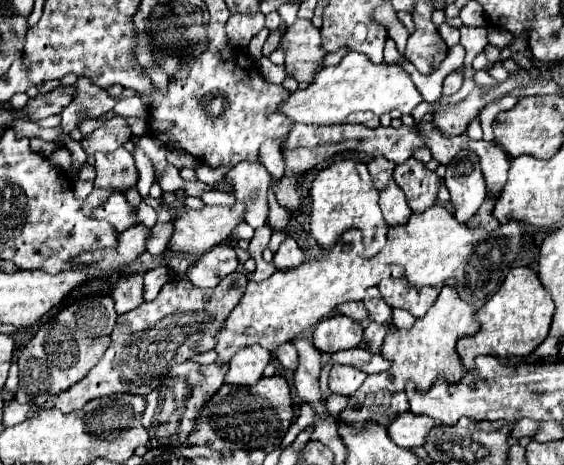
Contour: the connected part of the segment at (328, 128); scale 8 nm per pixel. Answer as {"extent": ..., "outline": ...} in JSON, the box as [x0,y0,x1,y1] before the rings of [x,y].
{"extent":[272,123,424,213],"outline":[[[336,123],[336,125],[294,125],[290,133],[284,139],[282,153],[284,153],[284,177],[278,181],[272,181],[274,195],[280,207],[296,213],[300,209],[300,195],[298,191],[298,179],[312,169],[316,169],[320,163],[332,159],[336,153],[342,151],[358,151],[366,153],[370,157],[386,157],[392,163],[404,163],[416,147],[424,147],[424,139],[418,135],[416,125],[414,127],[378,127],[368,129],[364,125],[350,125],[350,123]]]}

